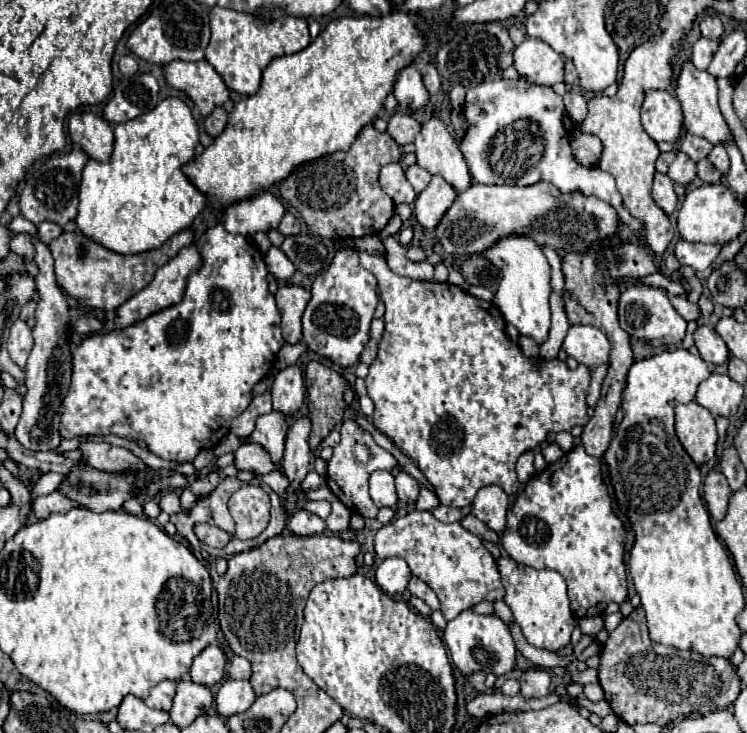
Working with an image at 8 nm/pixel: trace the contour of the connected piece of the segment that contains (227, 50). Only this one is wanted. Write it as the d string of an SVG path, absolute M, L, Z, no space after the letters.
M211 8L211 42L205 48L205 60L219 72L229 90L249 96L259 90L263 68L277 56L295 54L309 46L309 28L303 18L281 16L265 20L257 14L235 12L229 8Z

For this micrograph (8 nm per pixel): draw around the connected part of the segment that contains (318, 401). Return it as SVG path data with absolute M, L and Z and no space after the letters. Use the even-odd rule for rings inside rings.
M311 360L307 364L305 378L311 378L309 416L313 422L313 430L309 434L309 446L311 450L317 450L317 446L323 438L329 436L333 426L343 420L347 406L343 400L345 378L317 360Z

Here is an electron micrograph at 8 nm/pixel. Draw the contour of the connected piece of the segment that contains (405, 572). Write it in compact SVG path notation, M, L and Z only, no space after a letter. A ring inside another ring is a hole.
M387 558L375 570L377 586L391 596L401 594L407 588L409 578L411 578L411 570L407 562L403 562L403 558Z

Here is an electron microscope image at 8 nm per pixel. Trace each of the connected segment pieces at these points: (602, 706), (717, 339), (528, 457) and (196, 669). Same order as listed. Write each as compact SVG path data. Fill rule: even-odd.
M579 696L577 698L577 702L581 704L581 706L585 706L589 712L595 712L597 716L607 716L607 714L613 714L613 710L611 710L611 706L607 706L607 702L605 700L601 700L601 702L591 702L591 700L587 700L585 696Z
M699 326L695 332L693 332L693 340L695 340L695 346L701 354L701 358L707 362L707 364L721 364L729 358L729 350L727 350L727 344L721 340L721 336L711 328L711 326Z
M525 452L519 456L517 460L517 476L519 476L519 482L527 482L527 478L531 478L535 474L535 468L533 468L533 452Z
M207 646L191 666L191 680L203 686L215 686L225 674L225 656L219 646Z

